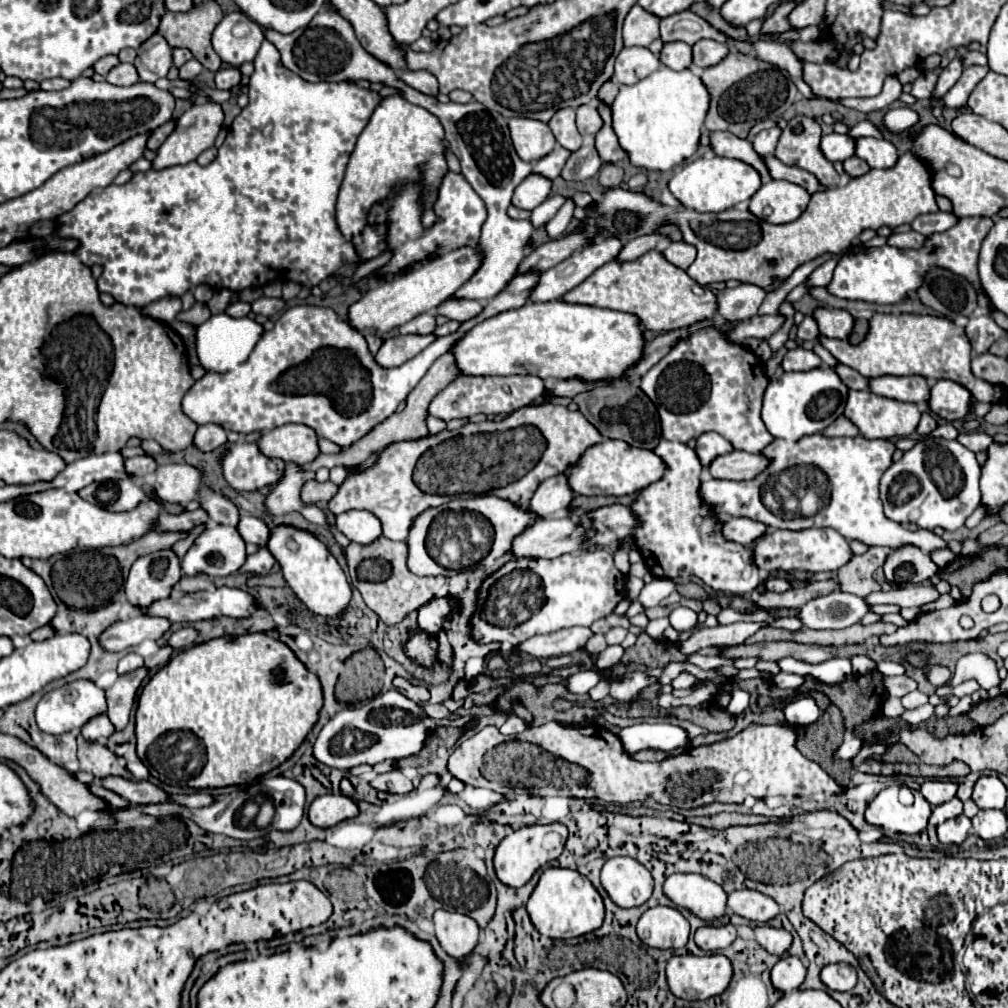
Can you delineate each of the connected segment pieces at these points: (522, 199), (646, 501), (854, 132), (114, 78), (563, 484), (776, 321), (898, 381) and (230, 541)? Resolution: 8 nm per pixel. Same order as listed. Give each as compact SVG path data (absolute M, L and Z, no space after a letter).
M530 173L516 187L514 197L512 197L512 205L526 209L526 211L532 211L550 195L550 187L552 187L552 181L548 177L542 177L540 173Z
M660 439L656 445L656 455L664 459L670 471L660 481L642 489L640 497L632 505L632 511L642 521L642 525L634 529L634 541L646 561L646 567L656 577L698 577L714 591L732 595L750 593L760 585L758 567L752 561L752 551L722 537L712 509L704 505L698 495L702 465L696 453L682 451L682 447L688 445Z
M864 120L849 129L848 135L857 139L860 137L882 138L882 132L870 121Z
M120 63L106 75L106 81L112 85L134 85L138 83L138 73L132 63Z
M562 473L558 477L550 477L546 479L534 493L532 501L530 501L530 509L538 515L538 517L548 517L548 515L556 515L562 513L574 499L574 491L570 489L568 477Z
M776 313L776 315L762 315L762 317L750 317L746 321L740 321L734 325L734 329L728 333L728 337L734 343L742 343L746 337L756 337L756 339L768 339L774 335L782 325L786 317Z
M872 377L868 379L868 389L876 395L890 397L896 401L910 401L920 407L928 403L928 381L924 377Z
M210 525L204 529L182 557L182 573L188 577L206 573L226 577L236 573L246 561L244 541L236 527Z

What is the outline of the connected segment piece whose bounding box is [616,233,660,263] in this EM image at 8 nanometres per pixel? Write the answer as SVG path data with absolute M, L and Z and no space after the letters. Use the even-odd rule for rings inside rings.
M652 233L652 235L636 237L636 239L628 241L628 243L622 247L622 253L618 253L616 261L626 263L626 261L634 261L634 259L642 257L644 253L648 253L650 249L654 249L654 247L656 247L658 239L660 239L660 233Z

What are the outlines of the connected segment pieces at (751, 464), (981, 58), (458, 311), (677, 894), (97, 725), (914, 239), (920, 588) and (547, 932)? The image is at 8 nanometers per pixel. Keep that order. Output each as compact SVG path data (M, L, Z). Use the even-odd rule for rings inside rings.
M732 451L728 455L722 455L714 459L714 463L708 467L708 473L716 479L754 479L762 469L766 469L770 461L762 457L762 453L746 453L746 451Z
M960 47L957 49L958 55L962 57L964 65L970 67L970 65L986 65L986 55L980 53L980 51L972 51L972 49L966 49L965 47Z
M448 297L446 301L442 301L436 307L438 315L444 315L448 319L456 319L460 323L476 317L480 311L482 311L482 303L480 301L458 301L454 297Z
M676 873L664 883L664 895L676 905L692 911L702 921L720 919L726 913L724 889L696 873Z
M98 715L94 719L90 719L84 727L82 727L82 737L86 741L98 741L102 737L110 737L114 733L114 725L110 723L110 719L106 715Z
M916 231L888 237L888 245L904 247L904 249L922 249L922 245L926 245L926 241L928 241L928 237L924 237L924 235L916 233Z
M926 580L919 584L906 583L902 587L893 587L890 591L874 591L864 597L868 605L898 605L898 607L920 607L928 601L938 599L938 591Z
M548 867L528 899L528 915L540 935L550 939L574 939L602 925L604 903L594 885L578 871Z

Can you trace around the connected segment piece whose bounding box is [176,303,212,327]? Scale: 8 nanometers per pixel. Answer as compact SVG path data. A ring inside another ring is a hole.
M196 303L190 311L182 311L182 313L178 313L176 319L182 321L182 323L188 323L188 325L192 325L192 327L198 327L198 325L202 325L210 315L212 315L212 313L210 313L210 309L208 309L206 305Z

